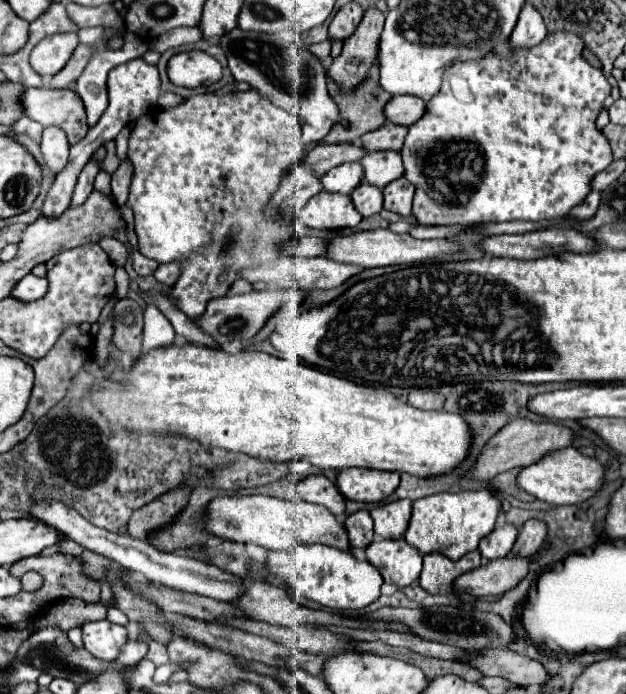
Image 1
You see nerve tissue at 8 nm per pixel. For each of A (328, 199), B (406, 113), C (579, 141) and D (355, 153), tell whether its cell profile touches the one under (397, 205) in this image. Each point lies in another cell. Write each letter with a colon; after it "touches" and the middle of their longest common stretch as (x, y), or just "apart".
A: apart
B: apart
C: touches (409, 181)
D: apart

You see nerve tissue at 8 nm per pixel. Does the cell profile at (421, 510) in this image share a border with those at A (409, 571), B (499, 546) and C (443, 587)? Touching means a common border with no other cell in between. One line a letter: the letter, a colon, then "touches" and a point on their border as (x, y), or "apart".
A: touches (412, 545)
B: touches (486, 535)
C: touches (448, 557)

